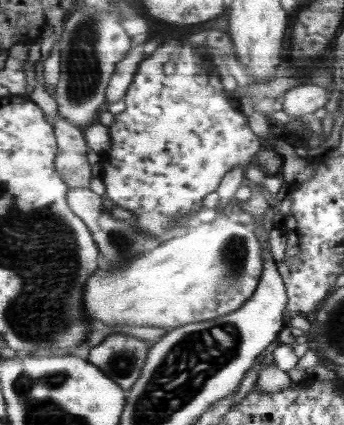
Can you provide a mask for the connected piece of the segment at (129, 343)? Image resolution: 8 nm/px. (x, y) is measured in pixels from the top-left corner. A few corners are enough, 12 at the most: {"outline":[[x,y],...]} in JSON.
{"outline":[[111,335],[87,359],[129,391],[144,371],[147,341]]}

